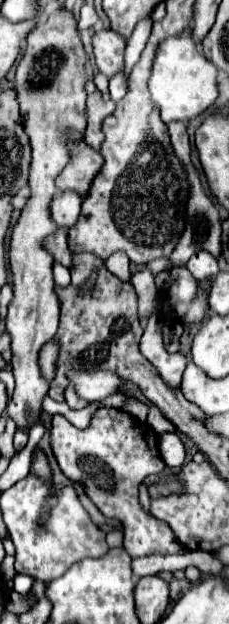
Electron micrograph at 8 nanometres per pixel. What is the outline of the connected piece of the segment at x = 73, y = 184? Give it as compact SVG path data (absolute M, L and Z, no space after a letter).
M85 139L69 141L69 155L69 165L57 177L57 189L61 193L71 189L75 193L81 193L85 199L85 193L89 193L93 185L93 177L101 171L103 157L99 151L89 147Z

